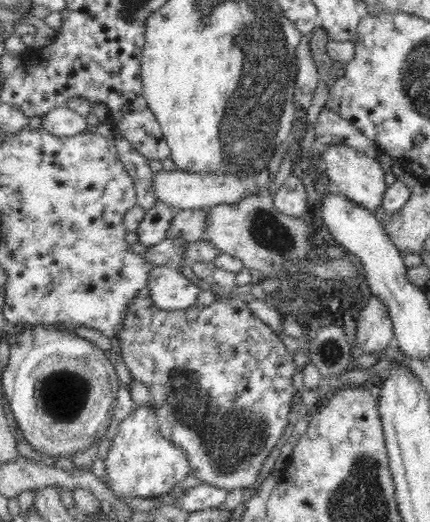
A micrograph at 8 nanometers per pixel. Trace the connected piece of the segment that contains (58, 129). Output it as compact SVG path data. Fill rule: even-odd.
M56 106L41 117L43 129L58 138L86 134L86 117L65 106Z

